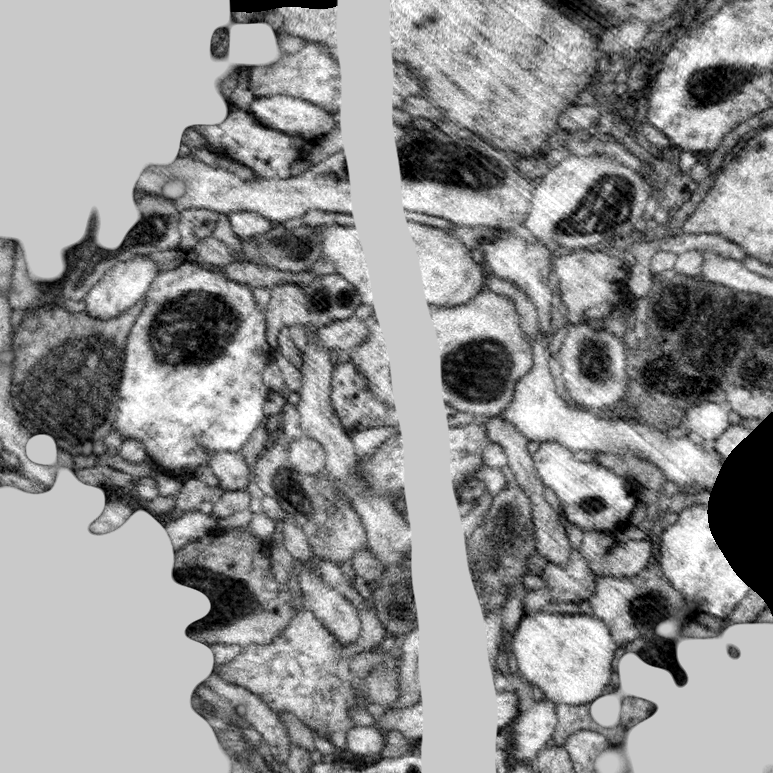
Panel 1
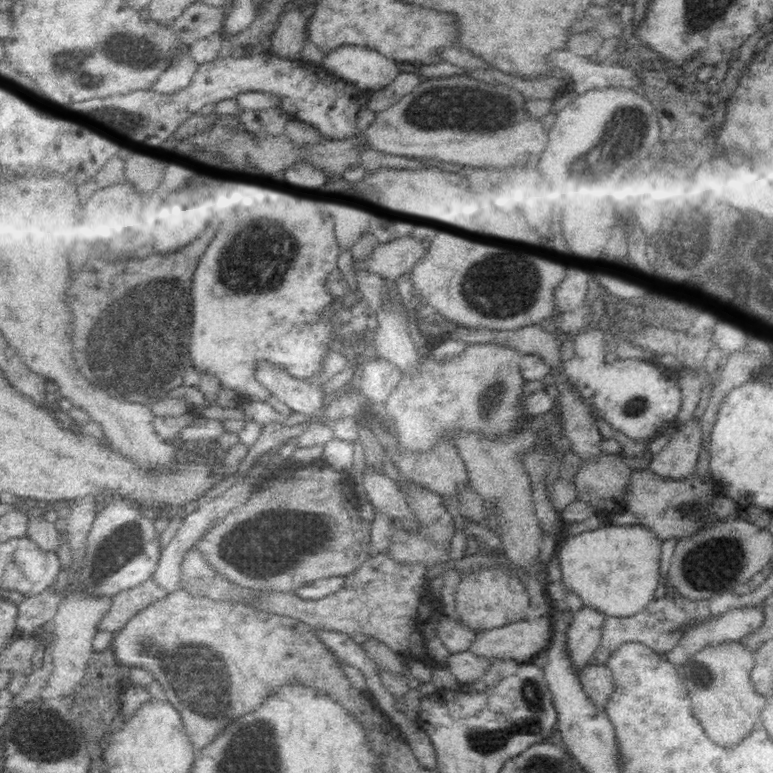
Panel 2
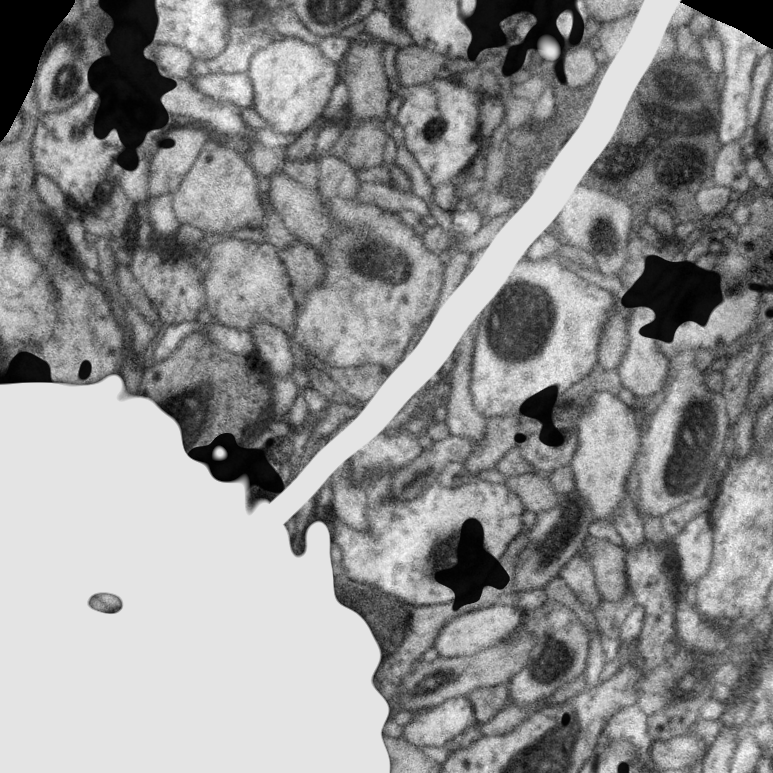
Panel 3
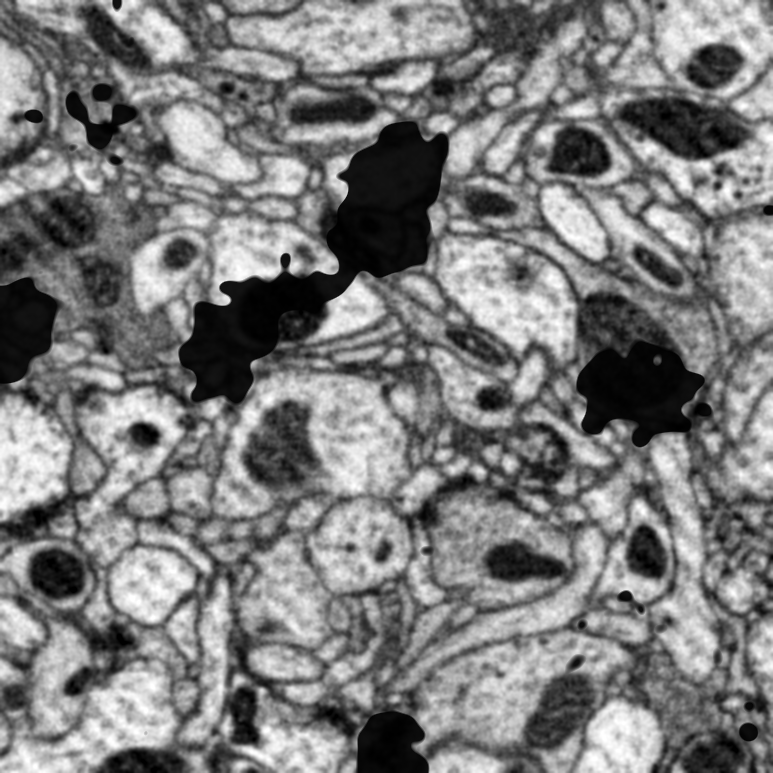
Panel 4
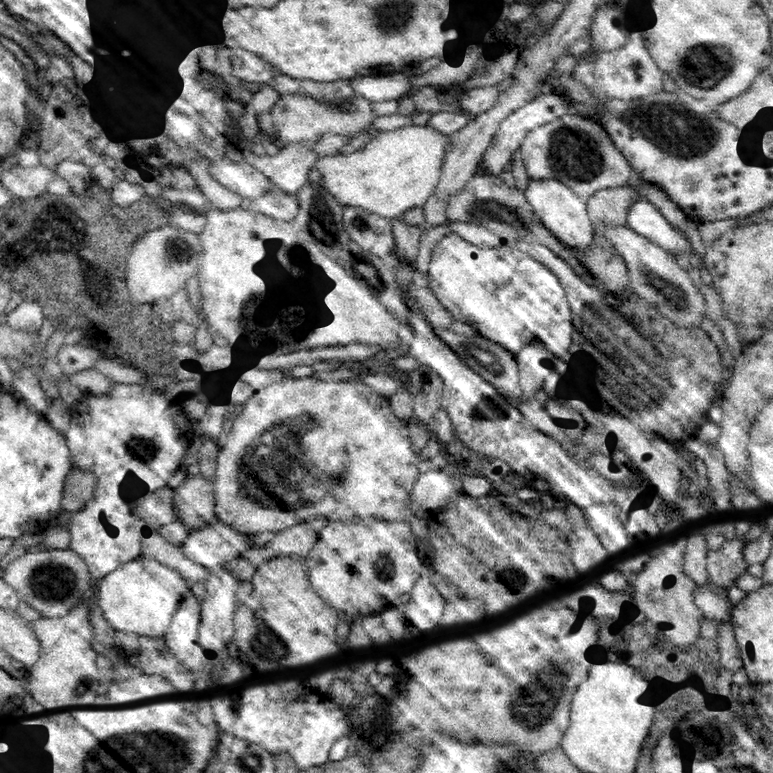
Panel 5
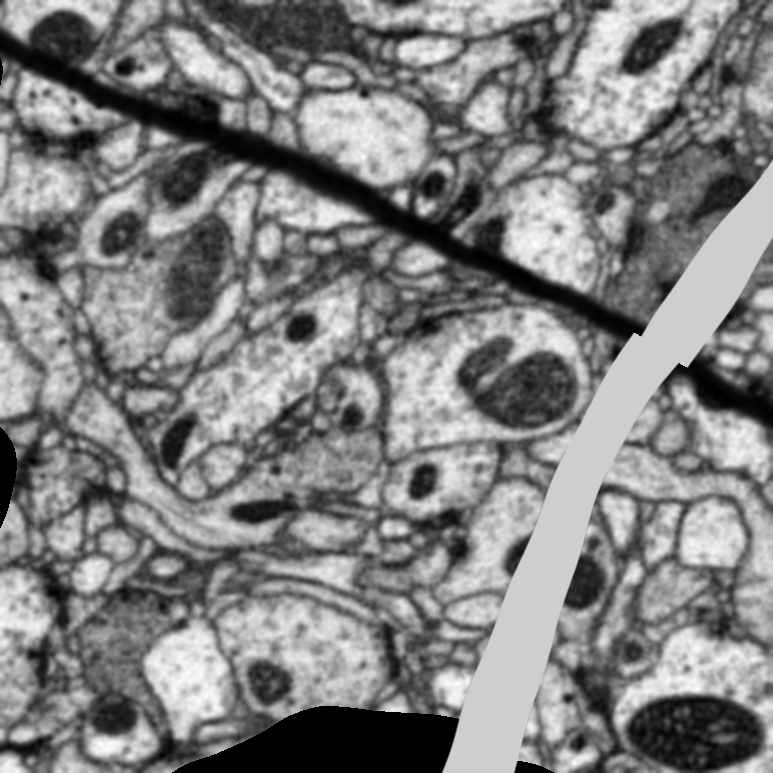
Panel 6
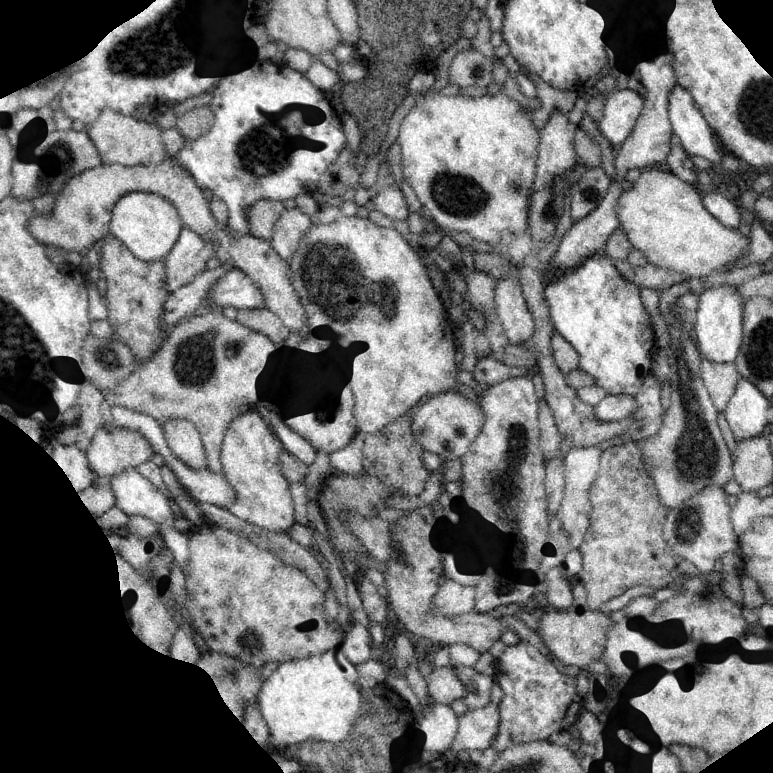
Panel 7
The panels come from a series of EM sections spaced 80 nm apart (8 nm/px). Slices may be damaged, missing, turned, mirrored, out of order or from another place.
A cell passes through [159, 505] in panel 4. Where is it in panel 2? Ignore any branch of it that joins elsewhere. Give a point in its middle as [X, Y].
[674, 510]

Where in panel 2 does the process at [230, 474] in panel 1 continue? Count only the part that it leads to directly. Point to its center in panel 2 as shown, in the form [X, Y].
[304, 397]

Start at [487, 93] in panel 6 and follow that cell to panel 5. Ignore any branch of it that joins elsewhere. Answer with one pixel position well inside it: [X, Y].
[292, 168]

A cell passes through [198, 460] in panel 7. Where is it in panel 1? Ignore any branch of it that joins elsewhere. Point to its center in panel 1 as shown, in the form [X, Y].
[416, 723]

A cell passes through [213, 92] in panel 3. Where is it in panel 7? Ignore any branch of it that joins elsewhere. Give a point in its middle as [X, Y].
[185, 263]

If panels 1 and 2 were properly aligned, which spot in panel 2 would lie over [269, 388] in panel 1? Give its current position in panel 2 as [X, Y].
[340, 312]

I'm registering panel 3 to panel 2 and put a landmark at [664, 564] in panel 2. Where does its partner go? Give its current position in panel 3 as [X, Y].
[313, 45]

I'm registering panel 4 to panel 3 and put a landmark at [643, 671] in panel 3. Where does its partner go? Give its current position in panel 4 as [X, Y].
[553, 66]

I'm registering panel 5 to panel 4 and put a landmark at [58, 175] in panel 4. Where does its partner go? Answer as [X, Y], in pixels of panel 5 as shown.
[49, 175]

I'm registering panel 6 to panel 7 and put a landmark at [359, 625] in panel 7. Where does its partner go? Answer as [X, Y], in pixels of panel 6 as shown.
[226, 588]

